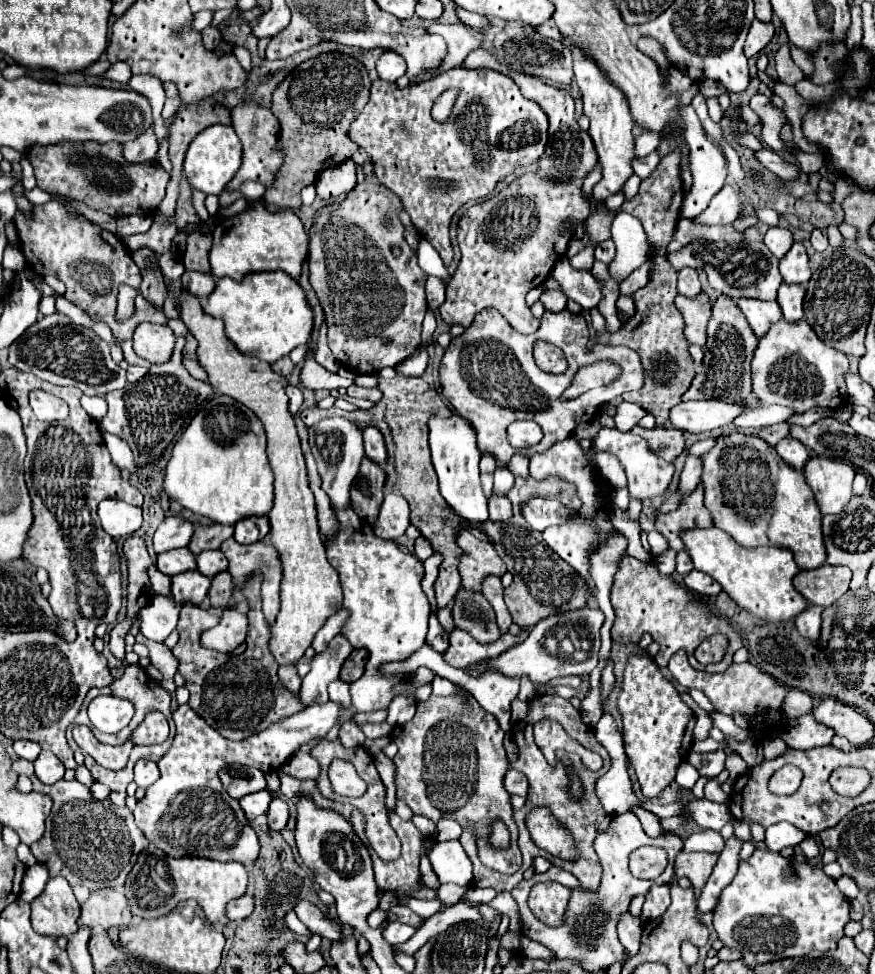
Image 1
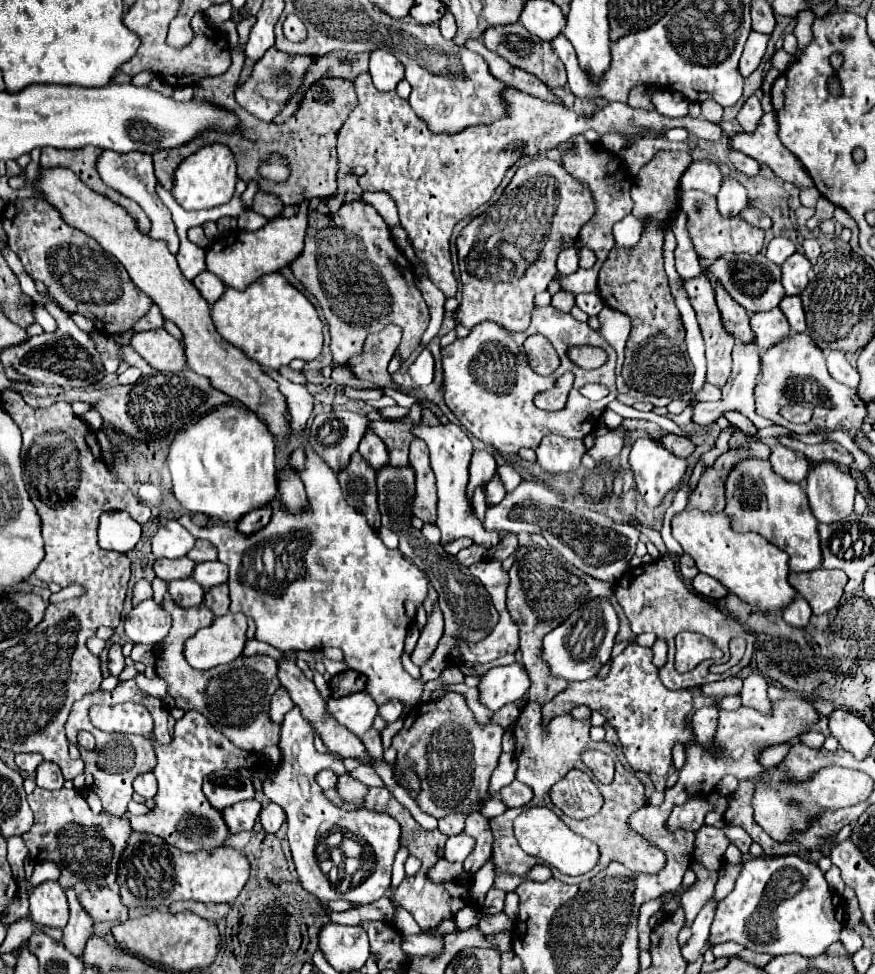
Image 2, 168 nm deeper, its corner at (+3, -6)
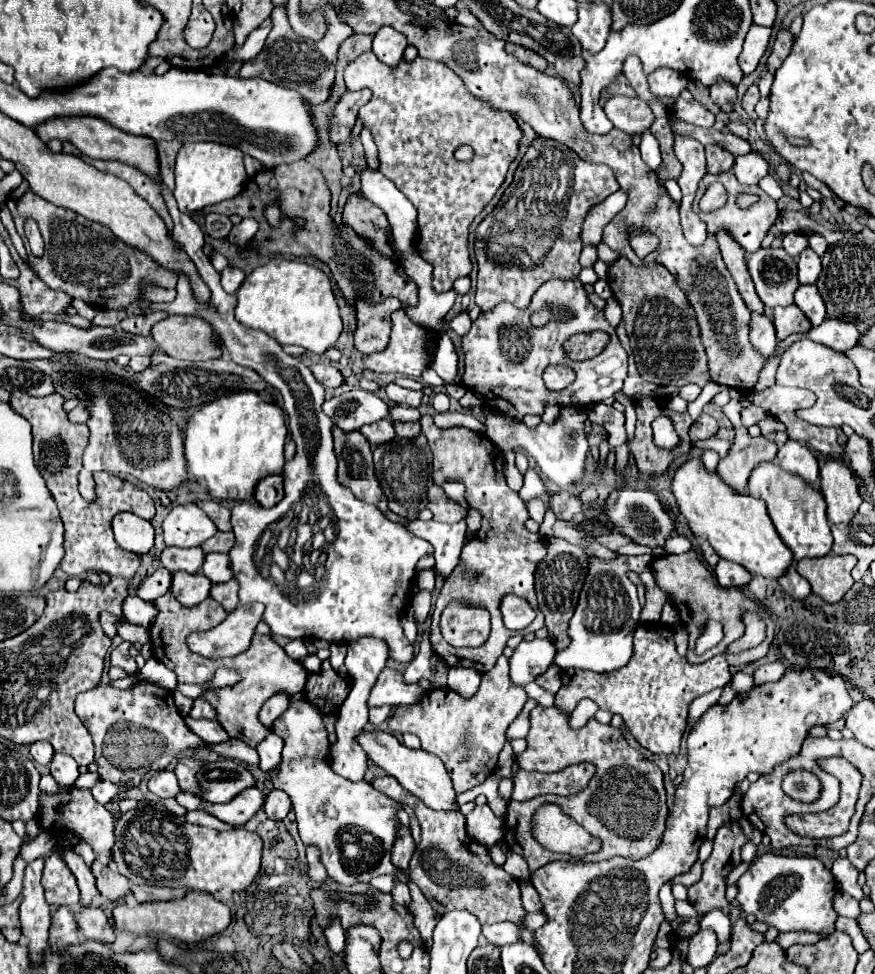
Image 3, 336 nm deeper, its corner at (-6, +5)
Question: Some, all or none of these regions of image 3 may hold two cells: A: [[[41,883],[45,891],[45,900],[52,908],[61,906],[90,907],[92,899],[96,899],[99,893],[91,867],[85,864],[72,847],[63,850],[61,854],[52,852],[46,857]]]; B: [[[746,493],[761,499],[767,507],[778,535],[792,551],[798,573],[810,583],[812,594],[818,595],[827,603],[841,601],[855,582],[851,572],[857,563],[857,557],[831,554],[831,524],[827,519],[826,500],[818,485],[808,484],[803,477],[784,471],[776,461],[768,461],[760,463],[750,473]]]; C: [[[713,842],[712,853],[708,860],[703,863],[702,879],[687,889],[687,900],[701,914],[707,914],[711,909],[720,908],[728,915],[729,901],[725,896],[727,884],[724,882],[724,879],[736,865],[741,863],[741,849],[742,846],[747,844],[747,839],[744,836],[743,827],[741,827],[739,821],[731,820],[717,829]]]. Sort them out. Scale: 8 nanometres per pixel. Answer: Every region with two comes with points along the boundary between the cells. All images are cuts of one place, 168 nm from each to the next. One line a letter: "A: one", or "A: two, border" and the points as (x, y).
A: two, border (61, 854), (62, 860), (77, 884), (79, 893), (78, 907)
B: two, border (830, 554), (828, 553), (820, 557), (804, 557), (796, 563)
C: one

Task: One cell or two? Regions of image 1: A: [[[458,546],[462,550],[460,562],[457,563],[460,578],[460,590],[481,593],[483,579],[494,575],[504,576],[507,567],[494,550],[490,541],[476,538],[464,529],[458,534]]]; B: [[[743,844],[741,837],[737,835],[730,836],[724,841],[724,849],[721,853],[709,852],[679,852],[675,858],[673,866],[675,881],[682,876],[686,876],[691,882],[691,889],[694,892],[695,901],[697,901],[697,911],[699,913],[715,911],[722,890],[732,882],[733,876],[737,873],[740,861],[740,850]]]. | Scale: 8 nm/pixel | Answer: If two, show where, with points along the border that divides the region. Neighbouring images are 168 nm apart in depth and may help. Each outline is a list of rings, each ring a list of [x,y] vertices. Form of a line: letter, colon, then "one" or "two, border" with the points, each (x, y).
A: one
B: two, border (719, 853), (702, 886), (697, 901)

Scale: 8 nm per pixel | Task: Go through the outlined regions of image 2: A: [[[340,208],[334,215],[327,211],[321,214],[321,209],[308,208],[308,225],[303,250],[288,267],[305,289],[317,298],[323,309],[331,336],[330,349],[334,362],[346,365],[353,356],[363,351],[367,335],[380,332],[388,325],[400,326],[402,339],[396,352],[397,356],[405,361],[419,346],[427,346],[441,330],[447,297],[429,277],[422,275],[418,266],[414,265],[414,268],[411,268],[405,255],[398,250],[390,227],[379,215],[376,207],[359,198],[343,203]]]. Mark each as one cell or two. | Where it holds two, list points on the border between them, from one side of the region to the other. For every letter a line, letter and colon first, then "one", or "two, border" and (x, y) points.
A: two, border (414, 268), (415, 284), (421, 292), (429, 313), (426, 329), (419, 341), (420, 345)

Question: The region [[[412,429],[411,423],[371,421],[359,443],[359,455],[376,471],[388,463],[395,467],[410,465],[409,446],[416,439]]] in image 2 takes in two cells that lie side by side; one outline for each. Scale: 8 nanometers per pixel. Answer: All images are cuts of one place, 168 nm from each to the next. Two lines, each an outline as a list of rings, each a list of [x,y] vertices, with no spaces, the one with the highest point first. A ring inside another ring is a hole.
[[[371,421],[369,429],[375,432],[387,445],[391,466],[403,467],[410,465],[408,459],[409,446],[411,441],[416,439],[412,433],[413,425],[411,423]]]
[[[370,429],[363,435],[358,451],[359,455],[376,471],[390,463],[387,445]]]

